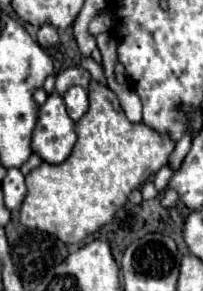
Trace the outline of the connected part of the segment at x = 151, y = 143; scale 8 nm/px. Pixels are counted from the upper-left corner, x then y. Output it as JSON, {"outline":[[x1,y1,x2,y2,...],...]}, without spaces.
{"outline":[[96,81,88,86,88,112,76,122,78,140,62,164,40,164,26,176,28,194,20,208,20,224,48,232,64,244,78,244,108,224,134,188,140,188,164,164,174,142,152,132,146,124,132,124,116,94]]}

